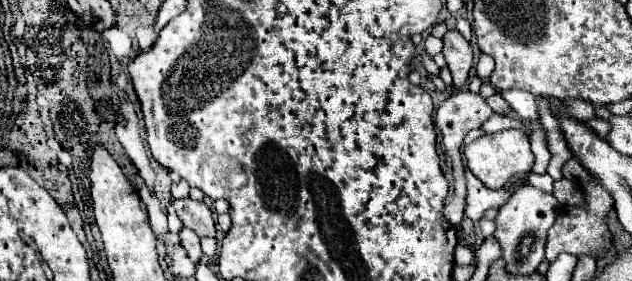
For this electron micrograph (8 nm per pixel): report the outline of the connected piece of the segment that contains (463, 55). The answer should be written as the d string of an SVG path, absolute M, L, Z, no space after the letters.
M454 29L448 31L444 35L444 49L442 55L446 59L446 65L452 73L452 83L456 89L460 89L466 79L468 79L468 71L472 67L472 47L470 43Z

